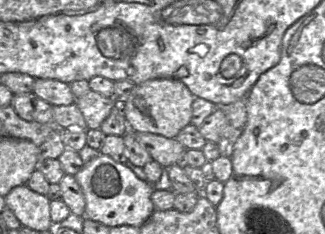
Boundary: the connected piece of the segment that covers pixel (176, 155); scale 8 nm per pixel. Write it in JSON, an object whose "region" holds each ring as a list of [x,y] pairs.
{"region":[[[137,133],[137,140],[153,160],[163,168],[184,163],[186,148],[176,138],[167,138],[153,133]]]}

